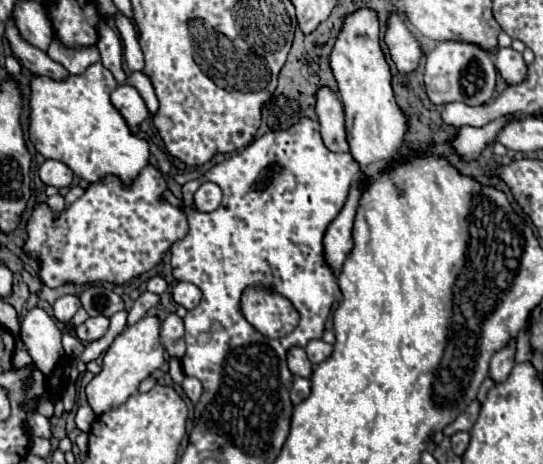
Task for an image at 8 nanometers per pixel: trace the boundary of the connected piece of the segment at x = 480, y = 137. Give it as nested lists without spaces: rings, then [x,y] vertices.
[[[510,115],[510,117],[502,117],[498,121],[490,121],[490,125],[484,125],[482,129],[474,129],[474,127],[466,127],[466,129],[460,129],[458,131],[458,137],[454,139],[454,149],[462,155],[462,159],[470,161],[474,157],[478,157],[482,153],[482,149],[492,143],[498,135],[498,131],[504,127],[504,123],[508,119],[514,119],[516,115]]]

